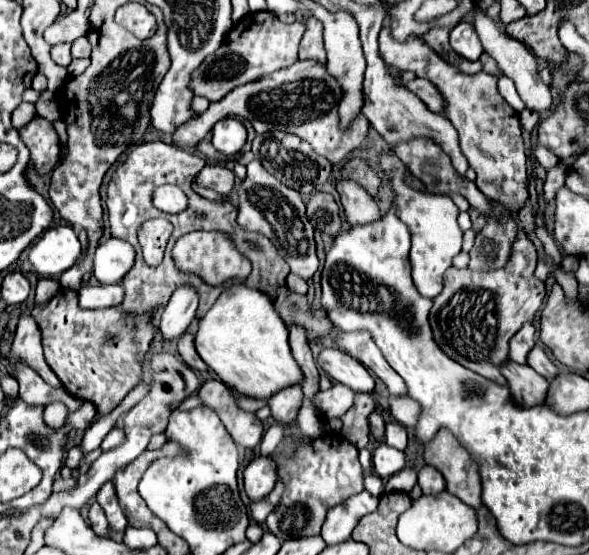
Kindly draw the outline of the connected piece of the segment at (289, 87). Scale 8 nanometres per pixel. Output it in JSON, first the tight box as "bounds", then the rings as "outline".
{"bounds":[172,61,368,163],"outline":[[[296,61],[292,67],[280,69],[276,73],[264,75],[254,83],[246,83],[234,91],[230,91],[222,101],[216,101],[198,115],[196,119],[184,123],[172,135],[172,143],[178,147],[196,147],[206,133],[214,127],[216,121],[226,117],[250,119],[252,127],[258,133],[270,131],[286,131],[300,135],[310,143],[314,153],[326,157],[330,163],[342,161],[352,149],[356,149],[368,133],[368,121],[364,115],[354,119],[354,125],[348,131],[340,131],[338,127],[338,101],[342,97],[342,89],[334,77],[328,75],[326,67],[316,61]]]}

